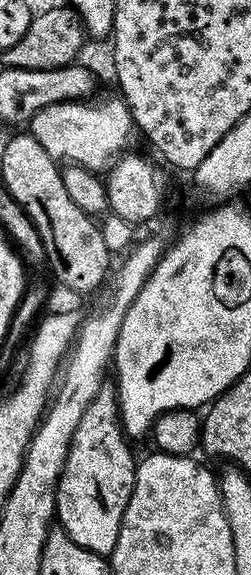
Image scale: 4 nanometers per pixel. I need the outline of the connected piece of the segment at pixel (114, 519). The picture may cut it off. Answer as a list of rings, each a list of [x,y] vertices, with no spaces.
[[[105,386],[92,399],[74,436],[70,442],[70,450],[66,454],[64,469],[56,487],[56,515],[59,527],[78,546],[90,550],[94,554],[108,558],[114,550],[114,542],[118,542],[118,530],[122,526],[122,514],[126,514],[126,502],[130,502],[130,494],[134,490],[134,474],[138,463],[137,457],[132,457],[129,437],[124,434],[120,424],[120,401],[116,399],[115,391]]]

